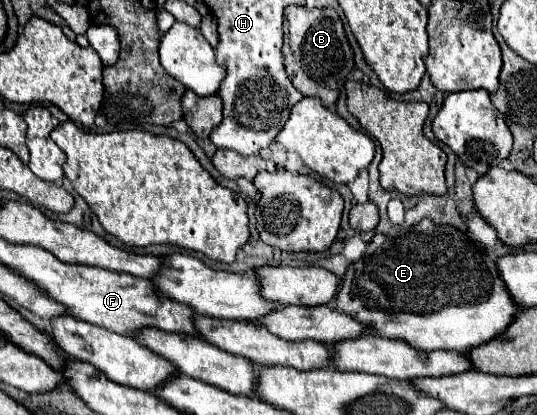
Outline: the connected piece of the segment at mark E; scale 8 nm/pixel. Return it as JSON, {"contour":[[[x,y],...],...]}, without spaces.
{"contour":[[[423,219],[399,237],[375,235],[367,245],[365,255],[351,263],[341,277],[333,303],[339,313],[351,315],[359,323],[367,323],[367,329],[379,337],[405,341],[413,349],[425,353],[441,349],[467,353],[471,347],[487,343],[493,335],[503,333],[517,313],[515,303],[499,279],[495,267],[497,257],[497,251],[481,247],[455,227],[435,225],[433,221]]]}

